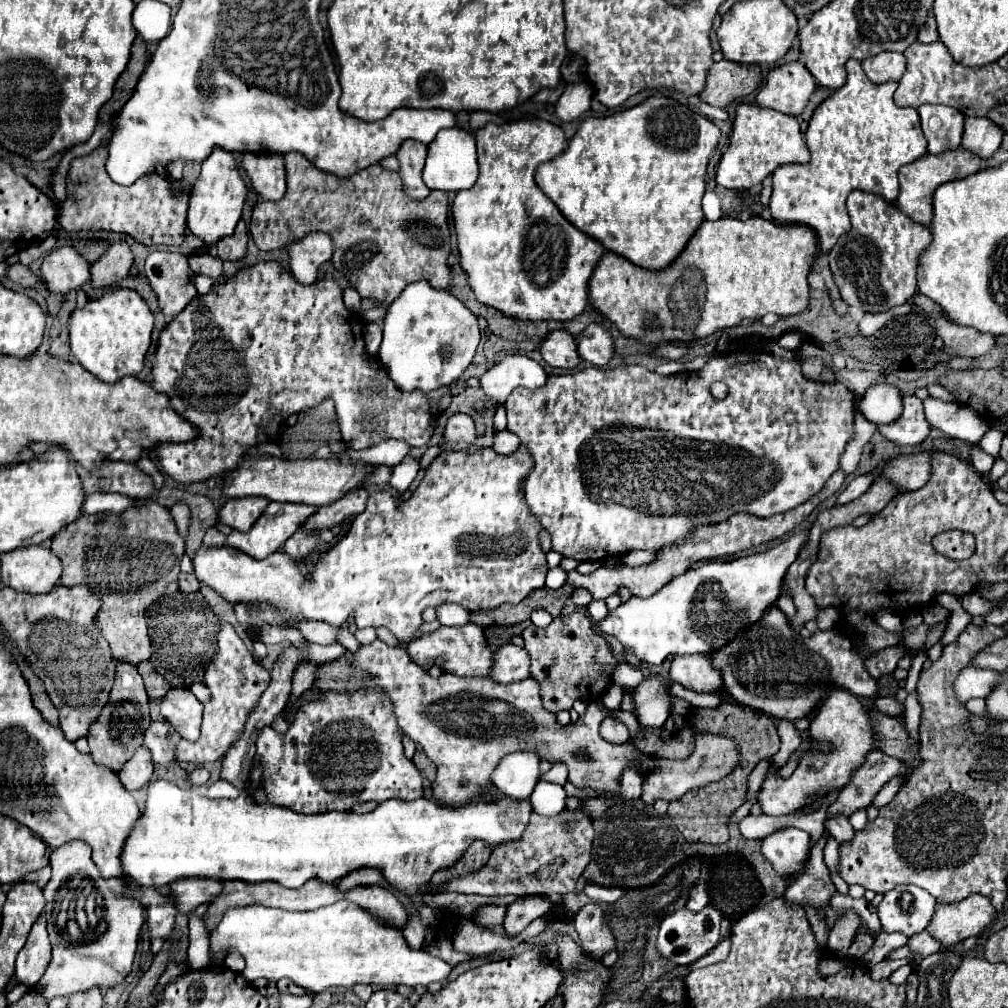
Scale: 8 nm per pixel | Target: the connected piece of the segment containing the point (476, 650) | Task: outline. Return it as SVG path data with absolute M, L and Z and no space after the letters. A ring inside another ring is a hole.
M466 623L460 627L440 627L432 633L422 635L420 639L412 641L408 645L408 655L414 659L420 667L430 669L434 663L444 661L444 671L450 671L454 675L462 677L490 677L490 667L494 661L492 649L488 649L488 639L484 635L484 629L474 623Z

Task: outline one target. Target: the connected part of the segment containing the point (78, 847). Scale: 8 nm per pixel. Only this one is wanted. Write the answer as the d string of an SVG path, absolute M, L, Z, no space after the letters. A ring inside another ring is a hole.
M70 841L50 855L52 877L44 887L46 909L44 915L48 919L48 933L52 943L52 961L44 973L44 977L32 987L32 991L40 991L44 999L54 999L58 995L72 995L78 991L86 991L90 987L112 989L122 983L132 971L132 963L136 957L140 929L144 925L144 907L138 899L126 893L126 883L122 879L104 879L90 859L90 845L84 841Z

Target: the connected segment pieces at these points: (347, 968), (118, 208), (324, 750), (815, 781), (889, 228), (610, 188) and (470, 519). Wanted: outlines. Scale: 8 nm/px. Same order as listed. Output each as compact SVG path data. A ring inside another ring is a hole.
M338 901L312 911L284 911L262 905L228 909L224 921L210 933L210 947L216 957L240 951L246 959L242 975L248 981L264 977L276 983L288 977L310 993L322 993L330 987L350 989L356 983L416 987L446 981L452 971L446 961L422 949L410 949L396 927L386 925L382 919L350 901Z
M106 143L94 149L88 155L76 157L70 161L70 169L66 175L66 199L58 203L58 223L66 231L114 231L126 233L134 241L154 247L154 245L182 245L186 235L186 209L188 195L192 183L188 179L180 179L178 187L182 187L182 195L174 197L170 187L170 175L150 173L138 179L130 187L122 187L110 181L106 173Z
M360 689L352 695L326 691L320 699L310 701L296 711L286 737L276 733L272 727L264 727L256 745L258 753L254 757L248 791L258 803L284 805L298 813L326 813L350 811L354 803L364 801L412 801L424 793L420 771L402 751L402 731L392 713L392 703L378 689Z
M842 689L832 691L830 697L826 697L818 705L816 715L812 717L810 739L812 741L830 741L834 745L834 749L830 753L822 753L818 749L808 751L800 759L800 763L790 779L780 779L778 771L768 771L766 779L762 783L762 791L758 795L758 803L762 805L762 811L766 815L796 813L804 807L810 807L814 803L814 797L846 787L850 783L854 771L860 769L862 763L866 761L866 755L870 751L878 749L872 721L868 717L866 709L860 705L860 701L854 695L850 695Z
M852 191L848 197L848 215L852 229L850 233L842 235L836 243L836 247L830 251L830 271L834 277L834 283L842 295L842 299L852 305L860 307L866 313L882 313L892 307L904 305L908 299L912 299L918 291L916 287L916 267L922 251L930 245L932 233L930 227L914 223L910 217L906 217L894 203L886 203L880 195L864 193L864 191Z
M652 95L648 97L644 103L632 107L632 109L626 109L626 111L620 111L620 113L614 113L610 117L590 117L586 119L576 135L570 139L568 147L552 161L548 163L542 163L538 169L536 169L536 185L546 193L546 197L550 197L554 201L554 205L560 209L560 213L576 227L580 229L582 233L586 233L588 237L594 237L596 241L600 241L608 251L628 259L630 263L642 267L642 269L664 269L668 267L670 263L674 263L674 259L680 255L680 251L686 247L686 243L690 241L690 237L694 235L694 231L700 227L700 223L704 221L704 211L702 211L702 197L704 197L704 187L706 187L706 165L708 165L708 157L710 153L716 149L716 143L720 139L720 129L706 117L694 113L690 107L686 105L680 105L678 101L672 101L670 97L664 97L664 95Z
M490 447L476 453L444 451L425 471L420 487L398 507L398 497L388 491L374 491L364 513L356 515L350 533L332 547L318 563L308 581L296 563L282 551L258 561L232 547L200 547L192 557L198 581L210 585L230 603L266 601L290 619L316 619L342 627L356 611L368 609L368 627L388 627L398 639L410 637L422 625L422 611L446 601L462 605L466 611L496 609L502 603L520 603L534 589L544 587L548 573L546 553L540 547L542 525L526 505L522 483L532 471L534 459L526 447L520 453L502 457ZM374 517L382 519L382 529L370 531Z

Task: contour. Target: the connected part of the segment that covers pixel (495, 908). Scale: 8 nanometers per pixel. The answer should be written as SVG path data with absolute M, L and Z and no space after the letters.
M486 905L480 907L478 915L476 915L476 923L480 927L496 927L504 923L504 915L506 915L506 907L504 905Z

